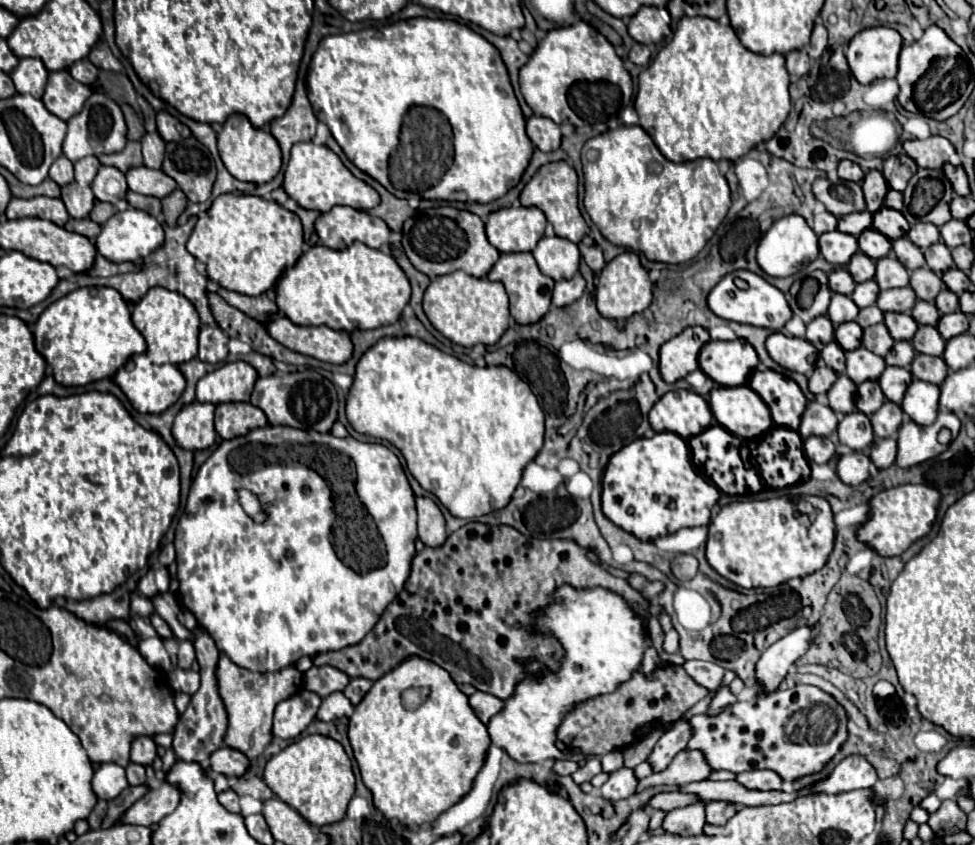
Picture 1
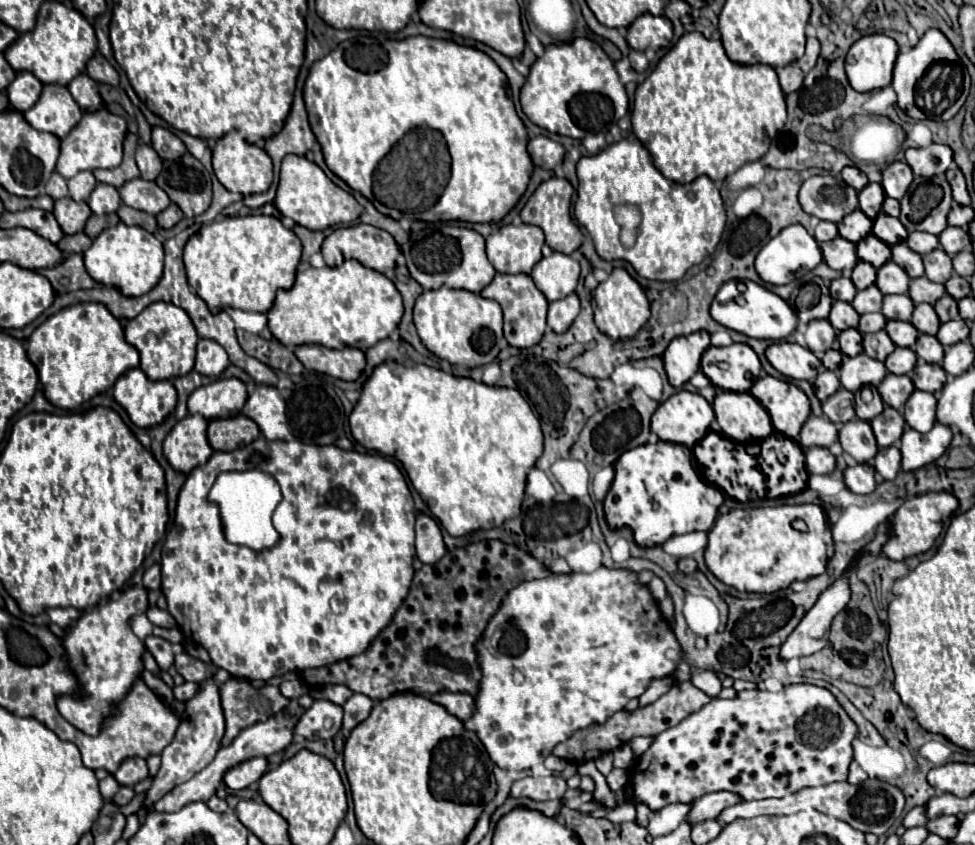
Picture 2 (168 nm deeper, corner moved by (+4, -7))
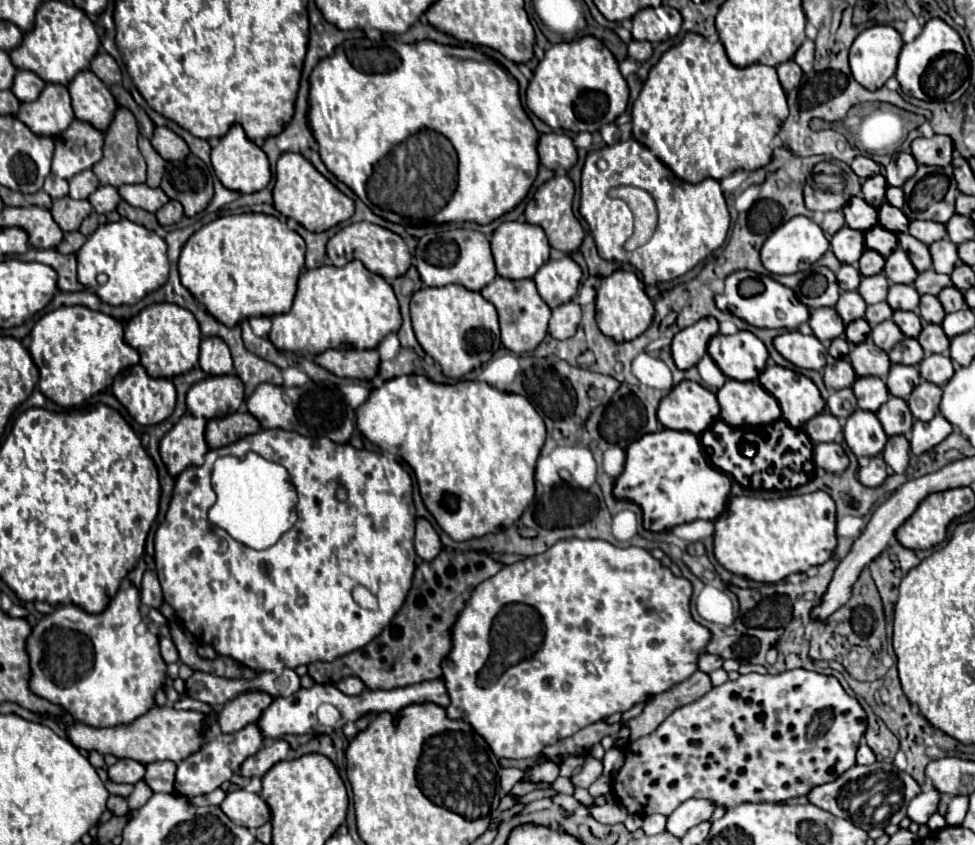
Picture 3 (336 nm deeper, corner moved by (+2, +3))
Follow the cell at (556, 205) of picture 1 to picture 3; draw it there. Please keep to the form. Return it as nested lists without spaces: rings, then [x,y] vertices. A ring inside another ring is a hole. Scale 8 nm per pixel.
[[[567,174],[563,176],[553,176],[549,182],[545,182],[533,196],[533,200],[527,202],[527,208],[525,208],[525,218],[529,224],[535,224],[535,226],[541,226],[549,238],[549,244],[551,248],[555,250],[561,250],[565,254],[577,250],[585,238],[585,230],[583,226],[579,224],[579,220],[575,218],[573,214],[573,194],[575,194],[575,186],[573,182],[569,180]]]

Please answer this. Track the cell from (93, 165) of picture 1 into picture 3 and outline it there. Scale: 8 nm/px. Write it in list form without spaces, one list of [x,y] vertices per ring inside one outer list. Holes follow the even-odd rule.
[[[83,170],[69,180],[69,196],[75,200],[85,200],[85,198],[89,198],[91,192],[97,190],[97,186],[99,186],[99,182],[97,182],[95,174],[91,170]]]

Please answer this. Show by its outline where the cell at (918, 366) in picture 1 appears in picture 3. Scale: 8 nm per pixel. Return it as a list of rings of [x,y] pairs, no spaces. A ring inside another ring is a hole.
[[[927,354],[919,364],[919,372],[927,382],[945,386],[953,376],[953,364],[947,354]]]

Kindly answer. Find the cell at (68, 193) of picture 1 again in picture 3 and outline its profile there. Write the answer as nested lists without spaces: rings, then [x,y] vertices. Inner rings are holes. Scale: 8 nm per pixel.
[[[69,196],[53,200],[51,216],[63,232],[73,232],[81,226],[81,222],[91,214],[89,200],[73,200]]]

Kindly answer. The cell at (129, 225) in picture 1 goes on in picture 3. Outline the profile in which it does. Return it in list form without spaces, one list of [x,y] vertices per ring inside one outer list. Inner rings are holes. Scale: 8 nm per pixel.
[[[131,220],[101,224],[77,252],[77,278],[109,306],[135,304],[167,282],[167,244],[155,232]]]

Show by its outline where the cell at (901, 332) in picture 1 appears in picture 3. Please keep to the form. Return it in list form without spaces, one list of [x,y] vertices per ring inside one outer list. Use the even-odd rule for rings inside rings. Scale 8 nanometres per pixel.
[[[895,310],[893,312],[893,322],[901,328],[901,332],[909,338],[917,338],[919,330],[921,330],[921,318],[915,312],[903,312],[903,310]]]

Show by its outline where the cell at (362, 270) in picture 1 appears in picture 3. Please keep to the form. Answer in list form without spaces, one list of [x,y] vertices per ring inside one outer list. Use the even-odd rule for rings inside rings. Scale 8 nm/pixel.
[[[353,260],[341,268],[321,266],[315,270],[305,270],[299,276],[291,310],[287,314],[273,316],[271,322],[273,328],[269,332],[269,340],[277,350],[317,356],[329,348],[377,348],[387,334],[399,330],[401,312],[389,282],[369,272],[363,262]]]

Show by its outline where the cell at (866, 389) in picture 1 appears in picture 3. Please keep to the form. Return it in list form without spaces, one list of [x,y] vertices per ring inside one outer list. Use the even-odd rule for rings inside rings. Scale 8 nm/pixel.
[[[857,378],[853,392],[859,408],[869,412],[877,412],[889,400],[889,390],[881,378]]]

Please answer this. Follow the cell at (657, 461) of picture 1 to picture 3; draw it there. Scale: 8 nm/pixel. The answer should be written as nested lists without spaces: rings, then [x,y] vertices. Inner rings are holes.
[[[663,428],[645,434],[627,448],[621,476],[615,480],[615,498],[631,500],[643,510],[643,526],[651,532],[665,532],[673,526],[695,520],[717,520],[727,506],[731,478],[707,464],[699,438],[691,432]]]

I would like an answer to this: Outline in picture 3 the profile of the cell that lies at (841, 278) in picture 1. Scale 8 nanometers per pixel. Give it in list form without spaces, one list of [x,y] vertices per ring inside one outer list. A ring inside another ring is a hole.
[[[843,264],[841,270],[837,272],[837,282],[839,282],[841,290],[857,290],[859,282],[861,282],[861,274],[859,274],[857,266]]]

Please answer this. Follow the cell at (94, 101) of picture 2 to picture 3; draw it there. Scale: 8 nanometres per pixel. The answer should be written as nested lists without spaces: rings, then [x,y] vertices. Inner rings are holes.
[[[91,70],[79,72],[67,88],[75,118],[105,132],[115,116],[115,110],[119,108],[109,88]]]

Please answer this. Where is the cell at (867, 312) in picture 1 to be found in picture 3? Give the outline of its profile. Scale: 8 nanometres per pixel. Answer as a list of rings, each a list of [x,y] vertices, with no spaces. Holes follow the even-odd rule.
[[[879,302],[879,304],[873,304],[873,306],[867,306],[867,314],[865,314],[865,320],[869,322],[869,326],[877,326],[879,322],[883,320],[889,320],[893,316],[893,310],[887,302]]]

